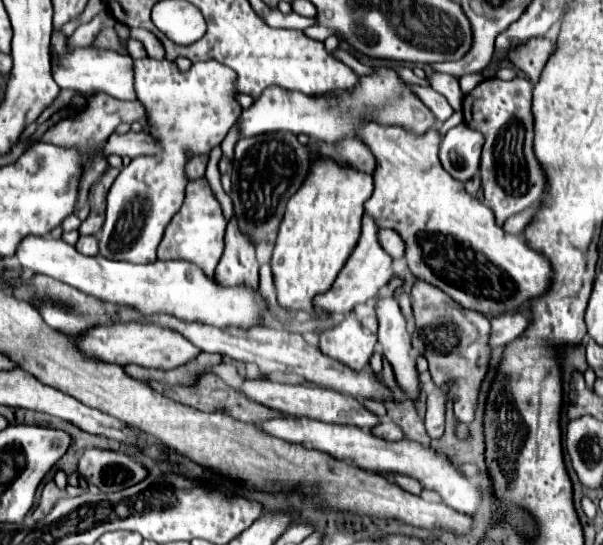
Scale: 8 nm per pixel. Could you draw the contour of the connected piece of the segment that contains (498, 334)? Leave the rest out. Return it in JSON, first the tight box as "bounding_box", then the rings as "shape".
{"bounding_box":[488,313,528,349],"shape":[[[504,313],[504,315],[492,317],[490,325],[492,325],[492,333],[490,333],[488,347],[498,349],[524,333],[524,329],[528,327],[528,317],[518,313]]]}

